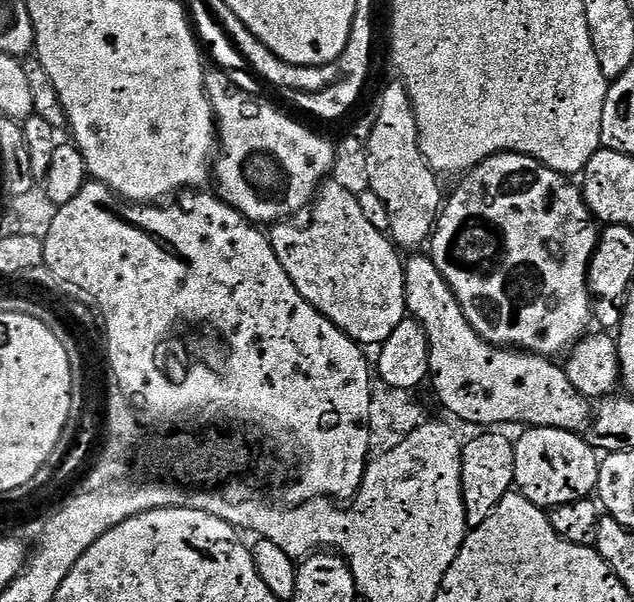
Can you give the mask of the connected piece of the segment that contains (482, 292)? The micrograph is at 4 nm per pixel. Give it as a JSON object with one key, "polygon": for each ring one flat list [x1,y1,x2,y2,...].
{"polygon":[[503,152,494,154,491,158,483,158,477,166,465,171,462,183,454,190,454,195,445,199,439,213,437,223,429,239,428,257,434,262,440,272,440,276,455,294,468,324,483,341,501,348,521,348,526,352,536,355,556,356,563,350,569,351,575,340,581,339,587,333,586,318,591,317,590,291,586,288,586,272,590,267,590,260,594,255,594,249,598,243,600,226,592,217,586,201,582,198,582,191,577,185,574,186,569,177,557,174,552,168,548,168,542,162,537,162,526,154,511,154]]}

